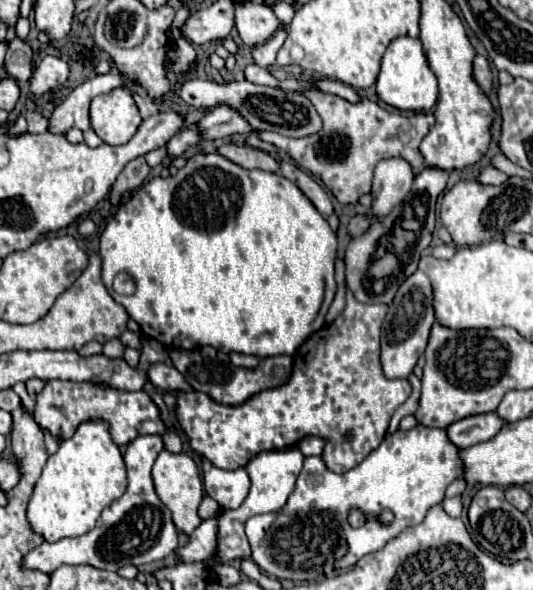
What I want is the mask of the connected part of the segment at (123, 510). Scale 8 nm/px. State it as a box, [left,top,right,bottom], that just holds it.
[23,436,177,574]

